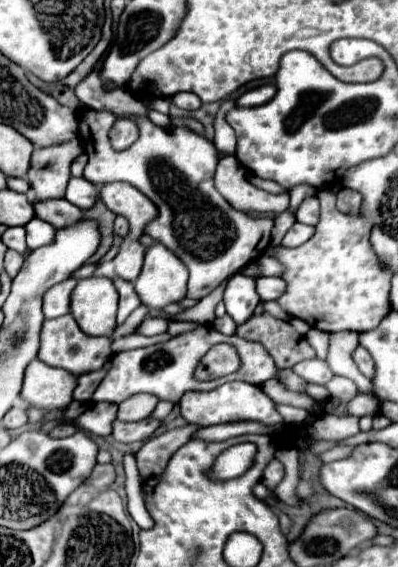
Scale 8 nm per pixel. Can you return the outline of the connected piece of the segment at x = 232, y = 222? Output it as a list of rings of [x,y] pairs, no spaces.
[[[86,109],[82,113],[84,131],[78,131],[84,139],[84,151],[88,165],[84,179],[94,185],[106,181],[128,181],[140,189],[158,209],[154,221],[144,227],[144,233],[160,241],[188,267],[188,291],[186,297],[202,299],[212,293],[228,275],[246,263],[258,259],[268,243],[274,227],[268,217],[248,217],[236,211],[216,189],[214,171],[218,165],[218,149],[204,137],[188,131],[186,127],[156,127],[146,117],[134,117],[140,127],[140,139],[124,151],[116,151],[110,145],[108,131],[116,117],[106,111]]]

